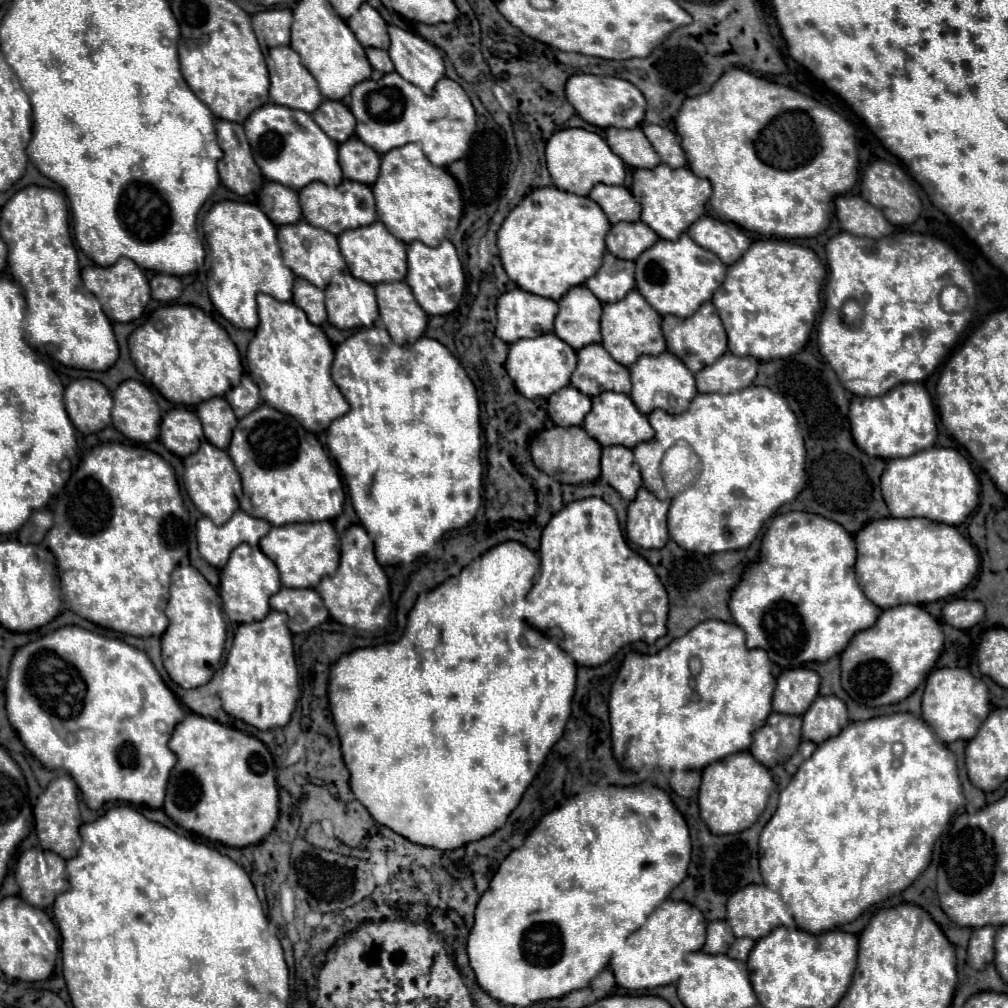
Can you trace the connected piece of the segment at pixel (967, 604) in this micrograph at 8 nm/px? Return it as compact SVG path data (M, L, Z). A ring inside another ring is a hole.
M954 598L946 602L942 608L942 620L960 630L968 630L976 626L978 622L982 622L982 618L984 618L984 606L976 600Z

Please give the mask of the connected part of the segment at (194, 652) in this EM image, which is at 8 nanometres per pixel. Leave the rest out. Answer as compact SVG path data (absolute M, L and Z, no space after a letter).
M178 566L170 578L166 616L170 624L162 636L162 660L168 676L182 688L204 686L220 668L226 642L226 624L216 588L212 588L196 568Z

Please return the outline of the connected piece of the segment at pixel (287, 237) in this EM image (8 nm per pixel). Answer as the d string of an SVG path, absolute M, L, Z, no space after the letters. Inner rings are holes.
M300 220L296 224L278 226L278 244L280 244L284 264L288 264L288 268L292 268L292 272L296 276L308 280L310 284L314 284L318 288L326 288L328 280L336 272L342 272L346 268L344 258L342 258L340 248L338 248L336 236L324 228L308 224L306 220Z

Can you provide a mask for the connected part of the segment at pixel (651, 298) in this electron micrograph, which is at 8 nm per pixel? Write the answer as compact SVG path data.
M688 234L678 240L658 240L636 258L636 290L648 300L658 314L692 316L700 304L708 302L714 290L724 282L726 266L706 248L698 246Z

